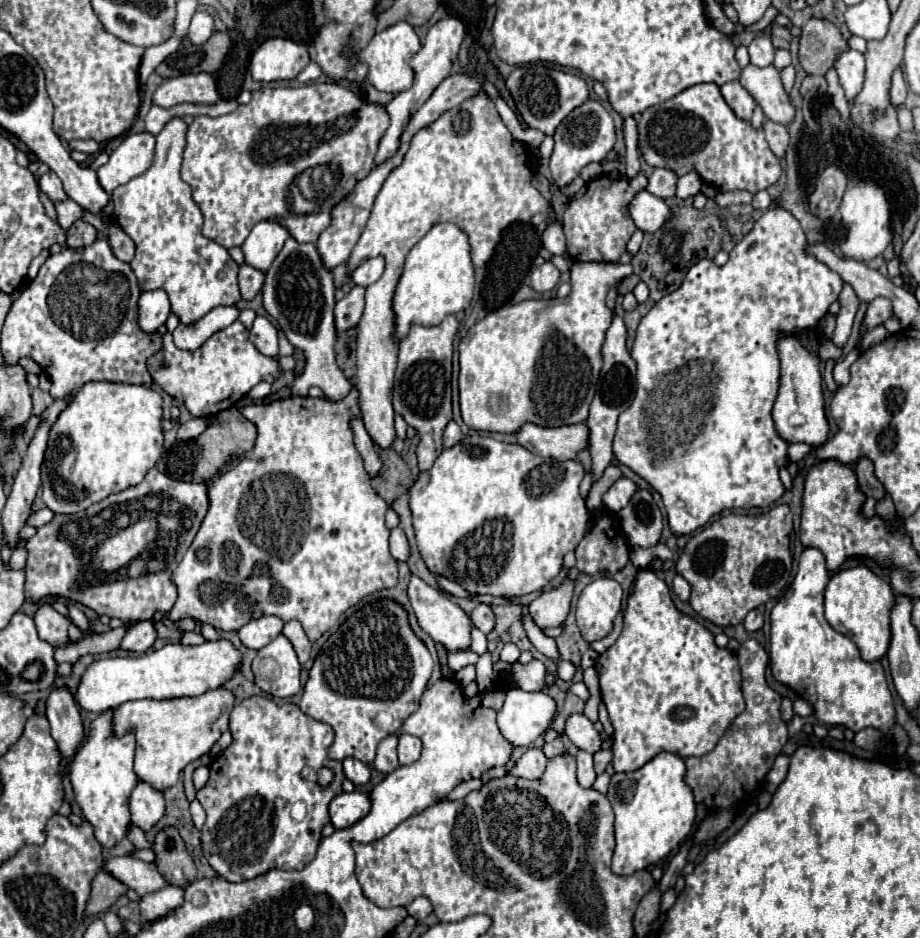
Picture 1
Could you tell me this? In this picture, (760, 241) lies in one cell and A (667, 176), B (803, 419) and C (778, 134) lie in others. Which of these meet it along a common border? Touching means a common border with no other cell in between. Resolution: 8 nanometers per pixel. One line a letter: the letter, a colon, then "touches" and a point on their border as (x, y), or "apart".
A: apart
B: touches (779, 386)
C: apart

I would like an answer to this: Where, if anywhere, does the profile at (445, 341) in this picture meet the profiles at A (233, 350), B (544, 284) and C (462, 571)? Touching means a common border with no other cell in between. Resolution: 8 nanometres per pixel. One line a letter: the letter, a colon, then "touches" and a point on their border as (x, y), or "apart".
A: apart
B: apart
C: touches (433, 462)

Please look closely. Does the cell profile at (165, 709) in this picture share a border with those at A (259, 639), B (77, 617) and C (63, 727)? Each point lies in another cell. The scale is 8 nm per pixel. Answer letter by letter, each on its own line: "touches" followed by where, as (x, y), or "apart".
A: apart
B: apart
C: apart

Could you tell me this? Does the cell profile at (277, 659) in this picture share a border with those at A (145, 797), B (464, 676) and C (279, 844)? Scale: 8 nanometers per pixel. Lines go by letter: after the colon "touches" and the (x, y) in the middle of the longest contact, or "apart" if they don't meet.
A: apart
B: apart
C: touches (268, 695)

